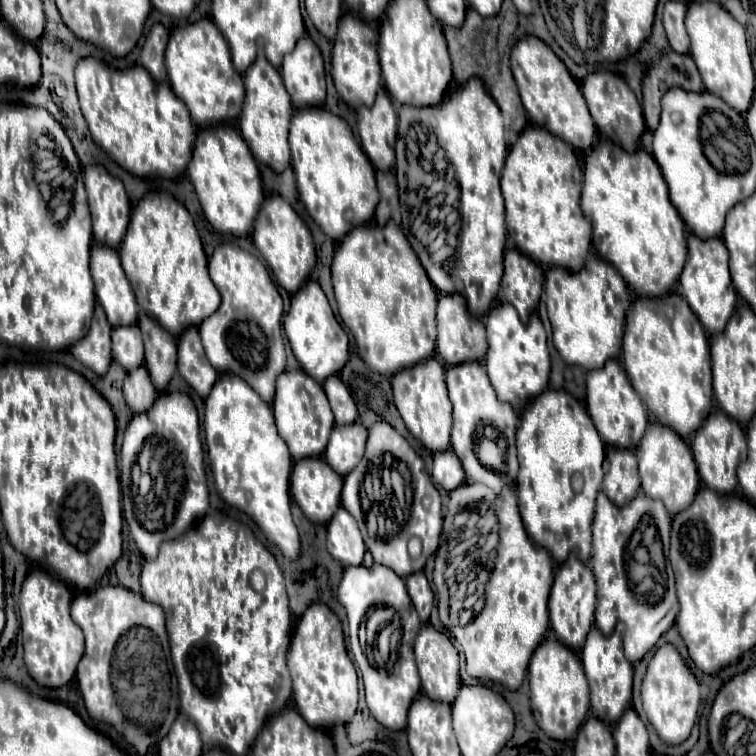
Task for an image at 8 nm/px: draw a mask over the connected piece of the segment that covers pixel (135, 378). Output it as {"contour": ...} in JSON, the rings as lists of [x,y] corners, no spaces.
{"contour":[[[145,366],[135,368],[127,374],[123,384],[123,396],[133,414],[149,412],[149,408],[153,406],[153,400],[157,398],[157,390],[153,388]]]}

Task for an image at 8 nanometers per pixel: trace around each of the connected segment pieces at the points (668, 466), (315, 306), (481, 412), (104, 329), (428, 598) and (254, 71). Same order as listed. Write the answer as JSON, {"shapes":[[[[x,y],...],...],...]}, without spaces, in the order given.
{"shapes":[[[[651,422],[641,444],[635,450],[639,460],[639,476],[641,476],[641,490],[651,500],[661,500],[671,516],[685,510],[699,488],[697,466],[693,464],[693,454],[681,436],[677,436],[671,428],[665,428],[657,422]]],[[[307,280],[299,288],[299,292],[295,292],[295,296],[291,298],[289,314],[283,320],[283,328],[299,366],[303,368],[303,372],[309,372],[313,380],[323,384],[329,376],[341,372],[349,358],[349,338],[335,320],[327,296],[323,294],[321,286],[315,280]]],[[[465,362],[459,366],[449,366],[447,368],[447,388],[449,388],[449,398],[453,402],[453,432],[451,432],[451,448],[457,452],[457,458],[461,460],[465,474],[467,474],[467,482],[479,482],[489,486],[495,492],[501,492],[503,488],[503,478],[499,472],[485,468],[475,452],[473,452],[473,432],[479,424],[483,426],[493,426],[497,428],[505,438],[507,438],[507,446],[509,446],[509,462],[515,462],[515,430],[517,430],[517,422],[519,416],[517,412],[509,406],[497,400],[493,386],[489,384],[487,372],[485,372],[485,364],[483,362]]],[[[97,304],[91,328],[83,340],[79,340],[71,354],[89,370],[93,370],[97,376],[105,376],[111,364],[111,324],[107,322],[107,316],[103,308]]],[[[415,572],[411,574],[407,580],[407,590],[409,590],[409,596],[413,600],[413,606],[421,618],[421,622],[425,624],[429,620],[429,614],[431,614],[431,608],[433,608],[433,590],[425,578],[423,572]]],[[[259,56],[247,68],[247,72],[243,74],[243,80],[245,80],[245,106],[243,106],[243,114],[239,118],[239,132],[241,132],[243,140],[249,144],[253,158],[257,162],[267,164],[273,172],[281,174],[285,170],[285,166],[291,162],[287,132],[289,132],[289,120],[293,116],[293,106],[291,106],[289,94],[285,92],[281,74],[277,68],[273,68],[265,60],[265,56]]]]}

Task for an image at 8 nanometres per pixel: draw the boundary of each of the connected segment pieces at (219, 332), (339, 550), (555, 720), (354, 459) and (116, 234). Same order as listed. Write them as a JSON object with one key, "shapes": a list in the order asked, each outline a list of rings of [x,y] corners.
{"shapes":[[[[219,244],[209,260],[209,276],[213,284],[217,286],[221,294],[221,306],[213,316],[209,316],[199,326],[199,336],[203,340],[205,354],[213,368],[217,368],[219,374],[235,374],[241,376],[259,396],[263,402],[273,402],[275,396],[275,380],[285,370],[285,344],[283,344],[283,328],[281,328],[281,316],[283,316],[283,300],[277,292],[267,268],[259,258],[245,252],[237,244]]],[[[339,508],[327,524],[327,550],[343,566],[361,566],[365,544],[353,516]]],[[[557,640],[541,642],[529,662],[531,710],[537,726],[553,740],[565,742],[577,734],[577,728],[589,714],[589,682],[581,668],[581,660]]],[[[359,422],[345,428],[335,426],[325,450],[325,462],[341,476],[347,476],[363,458],[367,442],[367,428]]],[[[89,166],[85,168],[85,190],[87,190],[87,200],[89,200],[91,220],[93,220],[93,240],[109,248],[119,248],[127,232],[129,216],[131,216],[129,198],[125,194],[121,180],[113,178],[103,166]]]]}

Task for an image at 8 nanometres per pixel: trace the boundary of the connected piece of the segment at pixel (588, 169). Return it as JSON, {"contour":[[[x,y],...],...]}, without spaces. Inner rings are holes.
{"contour":[[[601,140],[595,148],[589,150],[585,160],[585,180],[581,192],[581,208],[591,218],[593,224],[593,246],[599,256],[613,264],[623,280],[639,296],[665,296],[677,276],[681,274],[681,264],[685,264],[685,224],[673,208],[667,192],[667,184],[657,168],[657,162],[639,148],[635,154],[627,154],[621,146]]]}

